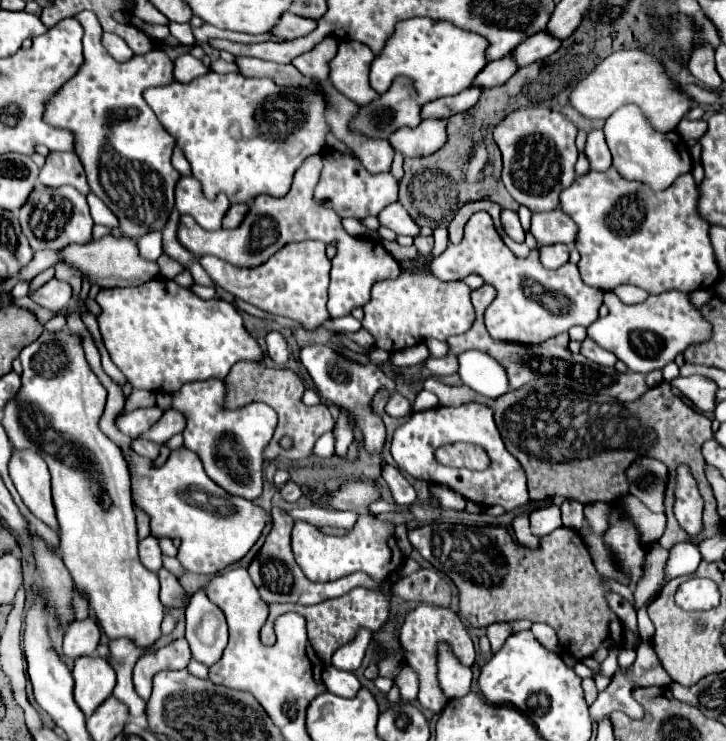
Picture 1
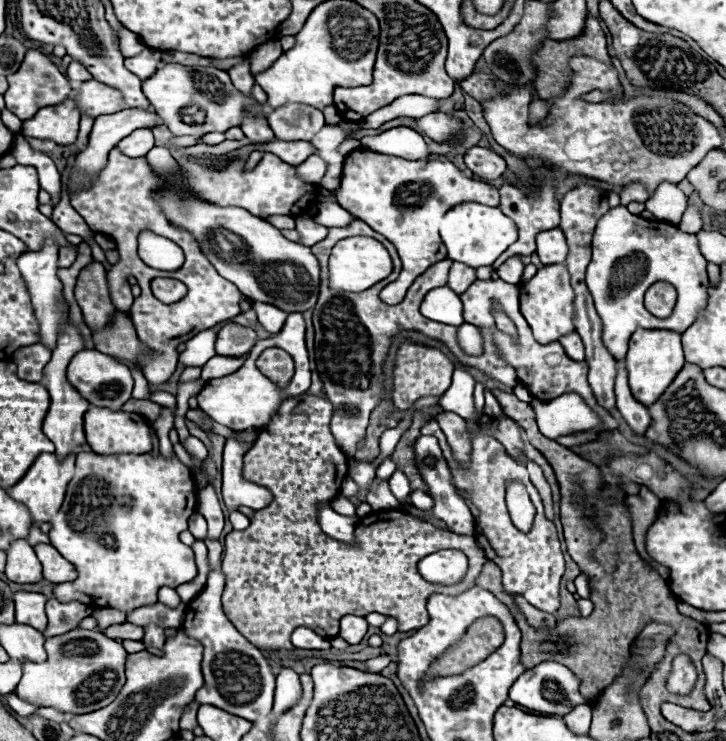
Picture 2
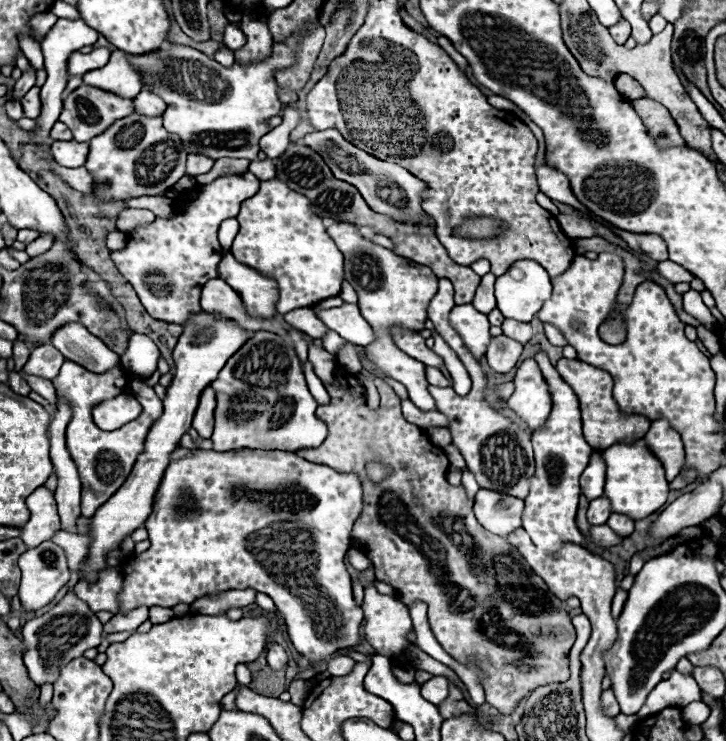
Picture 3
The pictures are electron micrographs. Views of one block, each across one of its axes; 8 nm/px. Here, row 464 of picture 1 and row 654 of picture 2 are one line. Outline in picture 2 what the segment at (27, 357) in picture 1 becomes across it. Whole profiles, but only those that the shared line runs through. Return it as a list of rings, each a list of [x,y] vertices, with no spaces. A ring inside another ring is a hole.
[[[76,628],[68,634],[46,638],[46,652],[46,662],[22,664],[22,680],[16,688],[16,694],[22,700],[38,706],[52,706],[66,714],[86,714],[108,706],[126,682],[124,662],[128,652],[120,642],[104,636],[98,630]],[[90,642],[94,642],[94,650],[86,648]]]

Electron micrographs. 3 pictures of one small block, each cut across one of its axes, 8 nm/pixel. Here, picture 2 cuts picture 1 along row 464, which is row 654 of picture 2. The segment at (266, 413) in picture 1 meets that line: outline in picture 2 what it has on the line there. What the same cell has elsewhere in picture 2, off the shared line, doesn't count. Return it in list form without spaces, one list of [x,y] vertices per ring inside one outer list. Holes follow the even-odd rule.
[[[206,540],[206,546],[208,546],[208,560],[212,570],[208,574],[208,582],[204,590],[192,602],[188,602],[186,620],[184,620],[184,628],[188,636],[200,640],[204,646],[204,660],[202,660],[204,688],[196,692],[196,702],[212,704],[220,710],[226,710],[234,716],[254,722],[258,716],[268,716],[272,712],[276,676],[272,674],[264,654],[250,640],[246,640],[224,614],[220,602],[220,594],[224,588],[220,556],[224,546],[220,540]]]

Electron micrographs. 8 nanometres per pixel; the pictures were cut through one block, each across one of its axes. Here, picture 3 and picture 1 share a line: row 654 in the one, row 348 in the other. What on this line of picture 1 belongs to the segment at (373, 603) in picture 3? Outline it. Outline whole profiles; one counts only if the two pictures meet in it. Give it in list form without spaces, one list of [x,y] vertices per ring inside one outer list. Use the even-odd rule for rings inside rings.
[[[432,235],[416,236],[414,246],[420,252],[417,269],[402,269],[397,278],[380,280],[376,282],[376,286],[372,286],[370,300],[364,306],[362,326],[376,338],[378,348],[398,352],[408,346],[416,346],[428,338],[446,342],[450,336],[464,334],[472,328],[472,322],[476,318],[474,306],[470,302],[472,288],[468,288],[462,281],[443,282],[431,275],[429,266],[432,262],[433,245]],[[423,275],[428,276],[423,278]]]

